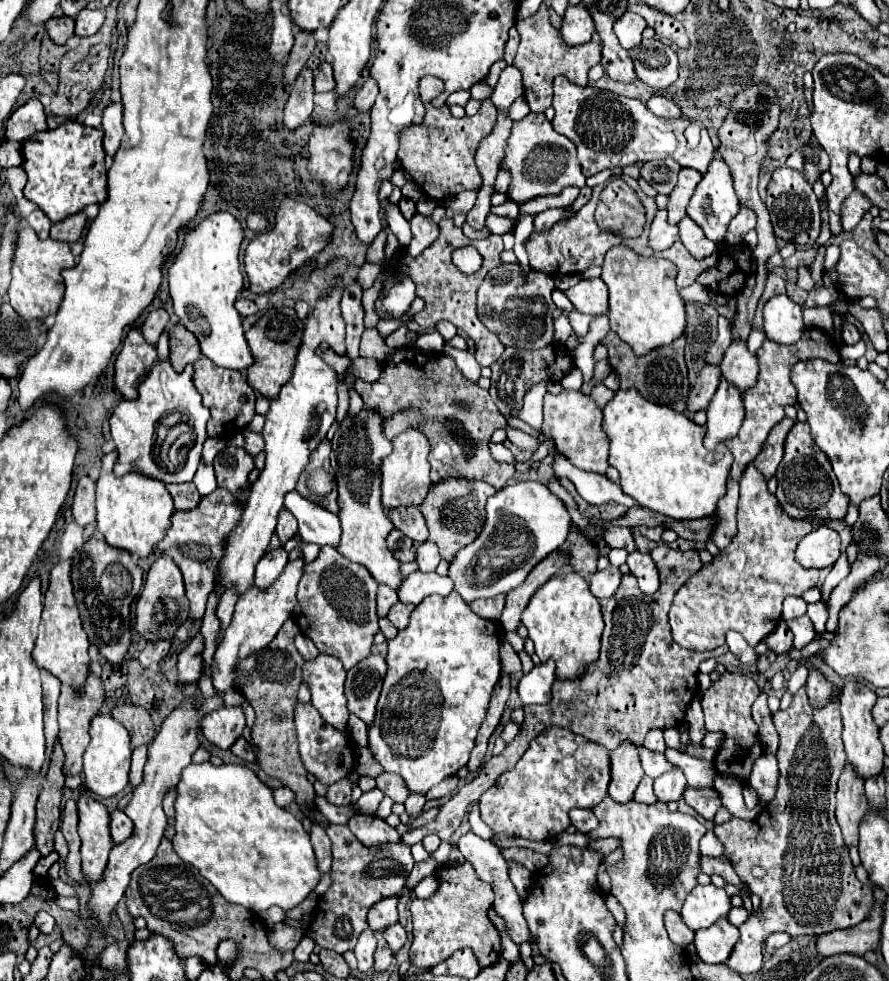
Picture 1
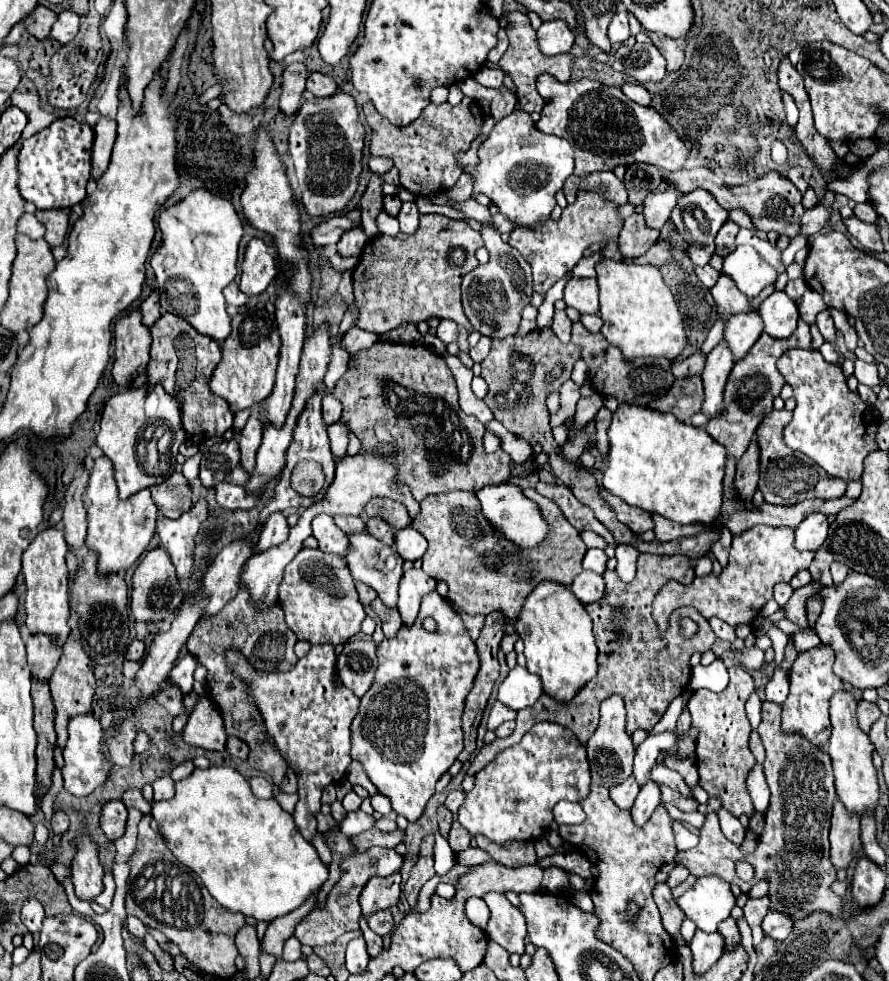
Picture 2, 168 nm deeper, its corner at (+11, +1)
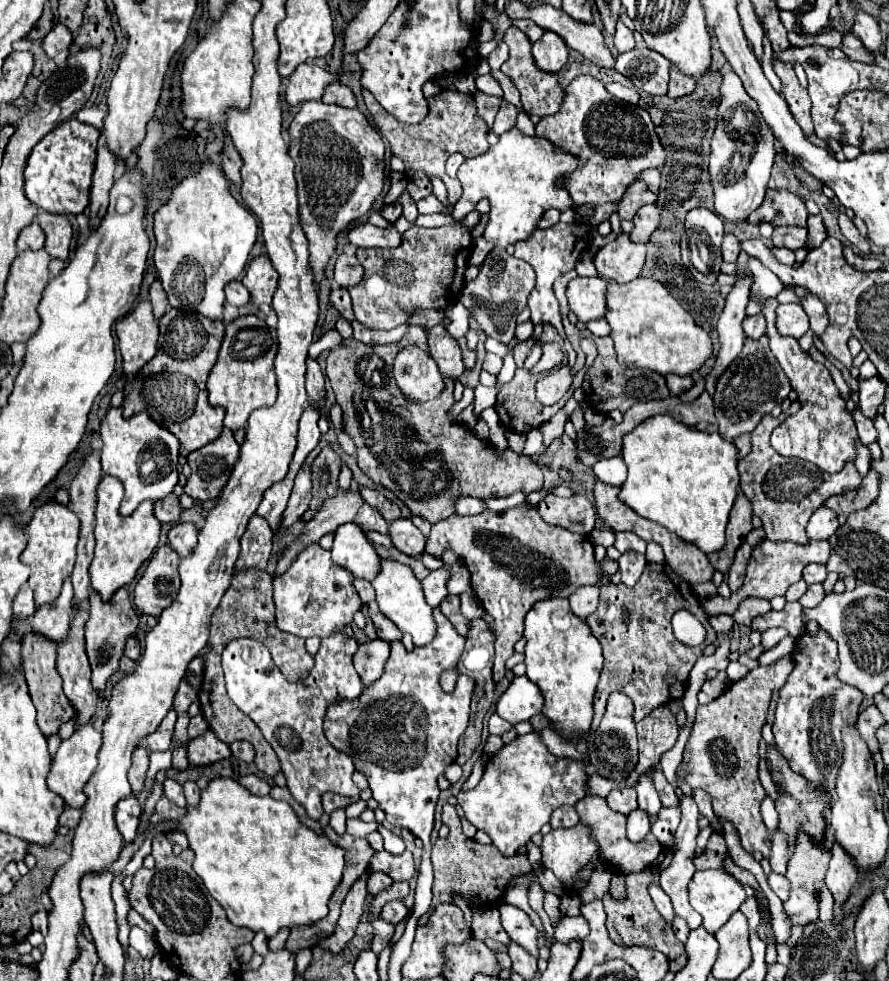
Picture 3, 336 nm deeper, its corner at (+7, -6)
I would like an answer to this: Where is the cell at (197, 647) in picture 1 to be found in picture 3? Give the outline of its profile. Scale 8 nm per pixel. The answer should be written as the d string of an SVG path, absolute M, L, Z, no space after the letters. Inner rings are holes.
M254 514L254 518L250 518L246 526L246 532L242 534L240 544L242 544L242 550L236 562L236 570L238 568L266 568L270 550L272 550L272 530L268 522L262 516Z

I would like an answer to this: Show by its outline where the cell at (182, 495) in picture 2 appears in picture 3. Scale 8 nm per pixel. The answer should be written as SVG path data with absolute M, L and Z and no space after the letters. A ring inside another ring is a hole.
M170 494L162 502L154 502L154 516L160 522L178 522L178 516L180 516L178 496Z

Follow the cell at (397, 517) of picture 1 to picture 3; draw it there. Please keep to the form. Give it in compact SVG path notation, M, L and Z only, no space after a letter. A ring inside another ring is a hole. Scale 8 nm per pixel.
M360 486L360 494L364 498L364 502L368 502L370 506L374 506L382 518L386 522L392 522L392 520L398 520L400 518L400 508L398 504L394 504L390 498L386 498L384 494L378 494L378 490L370 488L370 486Z

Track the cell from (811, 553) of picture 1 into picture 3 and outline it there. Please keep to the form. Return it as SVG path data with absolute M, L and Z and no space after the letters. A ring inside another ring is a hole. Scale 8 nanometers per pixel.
M820 506L818 510L814 510L806 526L806 534L810 540L824 540L830 538L838 530L838 526L838 514L834 514L834 510L830 510L828 506Z

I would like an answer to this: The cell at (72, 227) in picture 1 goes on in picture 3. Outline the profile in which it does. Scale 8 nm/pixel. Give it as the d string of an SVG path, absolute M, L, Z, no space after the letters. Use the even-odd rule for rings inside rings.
M40 212L38 214L38 224L42 226L42 230L46 234L44 250L52 258L66 260L68 250L70 250L70 240L72 240L72 228L70 228L68 218L58 216L58 214L50 214L50 212Z

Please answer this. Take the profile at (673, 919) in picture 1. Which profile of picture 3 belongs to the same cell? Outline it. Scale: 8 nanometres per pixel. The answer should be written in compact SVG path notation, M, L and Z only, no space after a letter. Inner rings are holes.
M650 884L650 886L648 886L648 892L650 892L650 896L652 896L652 900L654 900L656 908L658 908L658 912L662 914L662 918L668 920L668 922L672 922L676 914L674 914L674 910L672 910L672 902L670 902L668 894L660 888L660 884Z

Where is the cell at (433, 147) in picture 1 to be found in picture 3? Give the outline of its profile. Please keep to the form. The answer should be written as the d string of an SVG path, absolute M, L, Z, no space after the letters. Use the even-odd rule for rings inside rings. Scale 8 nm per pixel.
M362 90L362 96L368 106L368 112L372 114L376 122L376 128L390 142L392 154L400 156L406 162L406 168L422 168L422 156L424 156L424 168L430 172L434 170L442 178L442 182L448 188L448 202L456 204L462 194L462 188L458 180L448 178L448 174L444 172L444 164L448 156L454 152L460 152L468 158L468 156L480 156L488 150L488 142L486 142L488 126L476 114L474 96L462 94L456 90L440 90L436 96L428 98L428 108L430 108L428 116L422 122L418 122L418 126L406 126L404 122L398 122L392 114L386 114L386 110L376 102L376 98L372 98L368 90Z

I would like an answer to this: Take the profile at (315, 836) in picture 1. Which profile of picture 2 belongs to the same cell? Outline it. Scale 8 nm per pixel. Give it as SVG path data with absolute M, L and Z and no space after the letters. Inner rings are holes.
M316 645L308 651L308 655L304 655L302 659L298 659L296 667L288 673L256 673L248 661L244 659L242 653L238 651L228 651L226 653L228 665L230 669L248 683L248 687L252 689L252 695L256 699L256 705L262 713L264 725L268 729L268 735L274 737L280 753L284 755L286 763L296 771L298 775L298 793L300 793L300 801L296 805L294 811L294 823L298 827L298 831L302 833L302 837L306 837L308 841L312 841L316 837L316 813L320 811L320 795L324 791L326 785L340 781L346 775L346 769L350 765L350 723L354 721L354 717L358 715L358 703L360 699L352 695L352 691L348 691L346 687L332 687L332 673L336 671L336 657L334 657L334 647L332 645Z

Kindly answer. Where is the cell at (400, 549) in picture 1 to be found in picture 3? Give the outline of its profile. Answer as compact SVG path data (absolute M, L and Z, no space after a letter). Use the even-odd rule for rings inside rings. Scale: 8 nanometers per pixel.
M366 502L362 504L362 508L356 514L356 522L364 528L364 530L376 530L382 534L388 534L388 522L378 514L378 510L374 510L372 506L368 506Z

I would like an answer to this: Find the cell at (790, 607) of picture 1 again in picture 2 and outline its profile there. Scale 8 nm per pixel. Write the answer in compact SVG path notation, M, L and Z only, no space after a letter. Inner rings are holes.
M778 583L778 587L774 587L774 599L780 607L784 607L790 601L792 593L794 593L794 589L788 583Z

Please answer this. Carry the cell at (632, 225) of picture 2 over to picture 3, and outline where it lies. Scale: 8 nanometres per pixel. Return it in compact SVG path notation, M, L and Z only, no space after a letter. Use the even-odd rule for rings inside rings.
M618 234L616 240L608 242L604 248L596 252L594 266L598 270L598 276L624 284L640 276L644 258L646 258L644 244L630 242L628 234Z

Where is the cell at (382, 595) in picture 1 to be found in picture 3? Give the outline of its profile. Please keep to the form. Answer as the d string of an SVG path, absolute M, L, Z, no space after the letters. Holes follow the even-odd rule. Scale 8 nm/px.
M356 578L356 580L354 580L354 588L356 588L356 592L360 594L360 598L362 598L364 604L368 604L368 602L374 600L374 588L372 588L370 582Z

